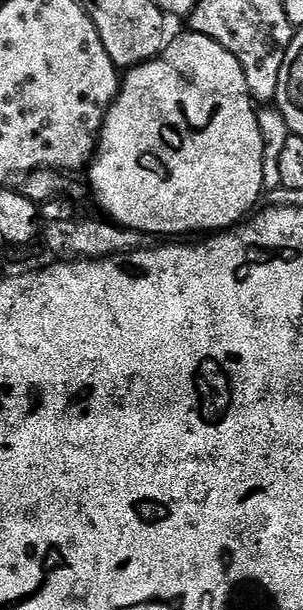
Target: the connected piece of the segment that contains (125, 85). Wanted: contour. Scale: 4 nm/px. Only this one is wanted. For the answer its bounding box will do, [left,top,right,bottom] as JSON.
[87,33,265,237]

